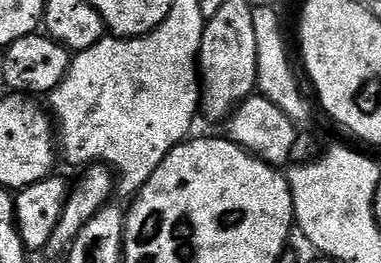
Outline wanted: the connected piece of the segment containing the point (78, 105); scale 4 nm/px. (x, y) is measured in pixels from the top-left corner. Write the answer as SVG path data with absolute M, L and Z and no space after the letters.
M174 24L161 25L153 33L146 33L143 37L124 38L113 35L103 37L101 41L96 42L92 47L88 47L83 53L73 54L68 75L64 75L62 82L48 95L48 101L50 101L48 109L56 126L56 145L60 150L61 160L63 157L68 164L82 165L81 167L89 166L91 163L101 163L109 167L116 178L117 192L123 193L126 199L137 195L144 187L144 183L148 183L148 179L152 179L156 167L160 167L160 163L164 163L167 155L191 136L190 128L194 125L194 113L196 117L196 106L200 101L200 93L196 88L195 78L194 81L190 78L190 69L192 73L196 65L196 45L193 40L182 42L182 29Z

